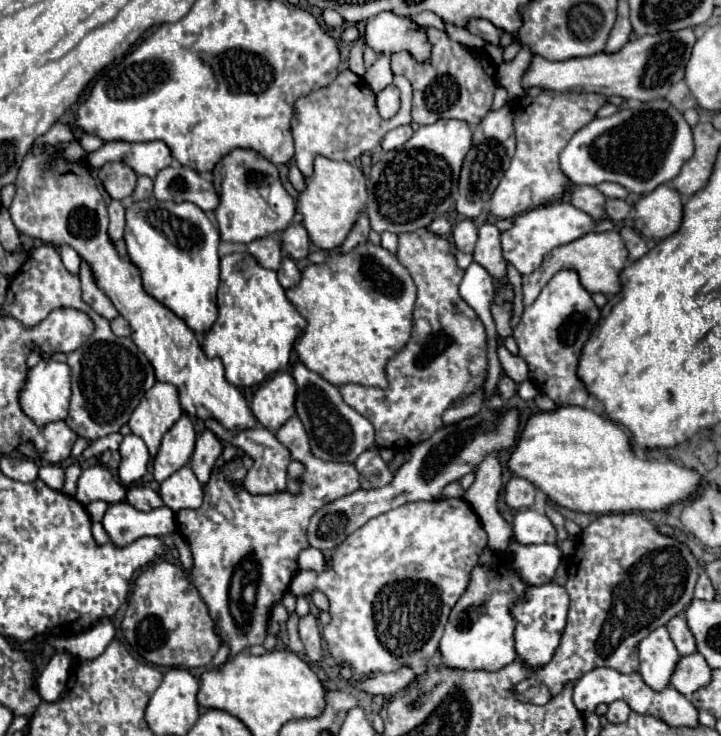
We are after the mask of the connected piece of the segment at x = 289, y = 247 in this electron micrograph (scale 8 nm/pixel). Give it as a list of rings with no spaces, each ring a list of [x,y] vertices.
[[[290,224],[288,230],[282,232],[282,244],[284,244],[284,252],[294,258],[294,260],[302,260],[308,256],[308,234],[304,234],[304,226],[300,224]]]

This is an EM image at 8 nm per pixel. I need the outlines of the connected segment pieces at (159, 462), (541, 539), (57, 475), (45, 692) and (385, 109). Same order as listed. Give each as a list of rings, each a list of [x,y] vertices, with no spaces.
[[[184,414],[162,438],[160,450],[154,458],[154,478],[156,482],[166,480],[172,472],[186,466],[194,452],[196,432],[190,418]]]
[[[520,510],[514,516],[514,538],[522,544],[556,544],[556,528],[546,514],[536,510]]]
[[[42,464],[38,478],[46,484],[52,486],[52,490],[62,490],[64,486],[64,468],[60,468],[58,464]]]
[[[54,652],[54,656],[50,656],[38,678],[38,692],[46,702],[58,700],[60,692],[68,682],[70,670],[72,670],[72,656],[68,652]]]
[[[388,86],[384,88],[382,92],[378,92],[376,96],[376,106],[378,106],[378,112],[384,120],[390,120],[398,114],[400,110],[400,94],[394,86]]]

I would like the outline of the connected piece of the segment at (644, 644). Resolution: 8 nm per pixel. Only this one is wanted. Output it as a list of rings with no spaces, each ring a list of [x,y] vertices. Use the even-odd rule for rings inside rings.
[[[664,626],[650,632],[640,642],[640,676],[642,680],[656,692],[670,686],[672,670],[676,670],[676,662],[680,654]]]

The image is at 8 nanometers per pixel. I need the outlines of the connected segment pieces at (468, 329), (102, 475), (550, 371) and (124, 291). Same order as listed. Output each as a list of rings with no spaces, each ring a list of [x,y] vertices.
[[[428,228],[398,236],[396,258],[410,272],[418,288],[414,322],[424,318],[430,324],[430,336],[420,340],[420,336],[416,336],[414,332],[412,340],[388,362],[386,366],[388,388],[382,390],[382,388],[354,386],[354,384],[340,386],[340,394],[346,400],[346,404],[352,406],[356,412],[360,412],[364,418],[368,418],[372,426],[376,428],[376,446],[380,448],[396,448],[396,446],[410,448],[428,440],[442,426],[444,410],[448,410],[456,400],[462,400],[468,394],[474,394],[476,390],[484,388],[484,382],[488,376],[488,334],[486,334],[484,324],[476,316],[476,312],[458,294],[458,286],[462,282],[464,272],[458,268],[448,248],[450,248],[448,240],[432,234]]]
[[[94,465],[84,469],[76,482],[76,500],[82,506],[88,506],[96,500],[122,502],[125,500],[126,490],[103,465]]]
[[[560,270],[560,274],[554,274],[554,278],[544,286],[534,304],[524,308],[522,320],[514,328],[514,338],[520,348],[518,356],[528,362],[532,382],[558,406],[584,406],[588,400],[588,392],[576,376],[576,364],[598,318],[600,310],[590,292],[580,286],[578,274],[574,270]]]
[[[32,144],[16,178],[16,196],[10,206],[10,216],[20,234],[58,248],[70,246],[84,262],[88,262],[88,266],[92,266],[96,284],[110,298],[120,316],[128,320],[132,330],[130,338],[152,362],[156,378],[176,386],[186,414],[202,420],[216,418],[226,428],[246,430],[256,426],[256,418],[252,416],[244,396],[224,378],[222,360],[206,358],[196,334],[172,310],[144,292],[136,264],[118,254],[114,242],[108,238],[106,202],[84,160],[66,160],[58,156],[56,146]]]

